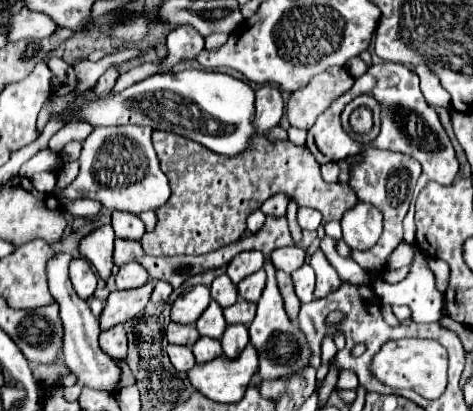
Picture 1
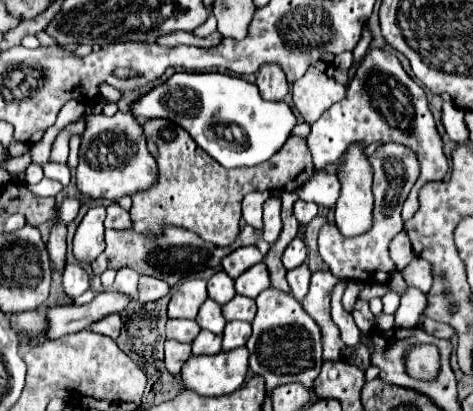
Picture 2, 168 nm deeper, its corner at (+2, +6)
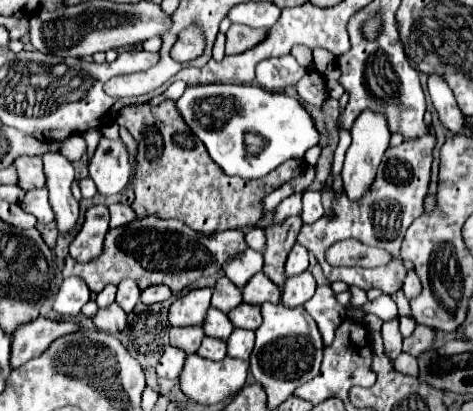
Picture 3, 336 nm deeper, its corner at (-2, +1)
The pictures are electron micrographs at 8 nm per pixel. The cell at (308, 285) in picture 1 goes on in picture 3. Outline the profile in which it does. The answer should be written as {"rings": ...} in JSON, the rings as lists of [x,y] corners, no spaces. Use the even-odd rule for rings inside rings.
{"rings":[[[303,271],[301,275],[289,277],[285,281],[285,289],[283,289],[283,303],[287,307],[299,307],[305,305],[315,293],[315,279],[309,271]]]}

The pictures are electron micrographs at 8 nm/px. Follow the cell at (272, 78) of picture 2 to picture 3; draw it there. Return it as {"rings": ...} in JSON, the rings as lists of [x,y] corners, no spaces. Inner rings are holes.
{"rings":[[[271,57],[257,65],[257,81],[267,91],[283,91],[293,87],[303,75],[305,69],[291,57]]]}

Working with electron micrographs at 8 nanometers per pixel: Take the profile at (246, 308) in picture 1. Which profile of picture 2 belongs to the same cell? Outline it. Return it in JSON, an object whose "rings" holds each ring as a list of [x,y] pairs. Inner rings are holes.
{"rings":[[[237,294],[233,300],[223,304],[223,316],[225,316],[225,320],[251,322],[255,318],[255,300]]]}

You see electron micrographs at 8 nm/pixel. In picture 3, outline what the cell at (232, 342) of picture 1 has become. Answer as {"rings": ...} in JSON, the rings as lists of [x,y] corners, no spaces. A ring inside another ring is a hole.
{"rings":[[[235,329],[231,337],[227,339],[227,356],[237,357],[237,359],[249,359],[251,349],[253,349],[255,333],[245,331],[245,329]]]}

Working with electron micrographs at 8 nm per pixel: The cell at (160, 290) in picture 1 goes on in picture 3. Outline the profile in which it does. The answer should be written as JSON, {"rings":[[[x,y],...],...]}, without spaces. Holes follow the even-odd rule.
{"rings":[[[153,285],[153,287],[147,287],[141,291],[141,303],[145,305],[153,305],[153,303],[161,303],[161,301],[167,301],[171,297],[171,289],[165,287],[165,285]]]}

